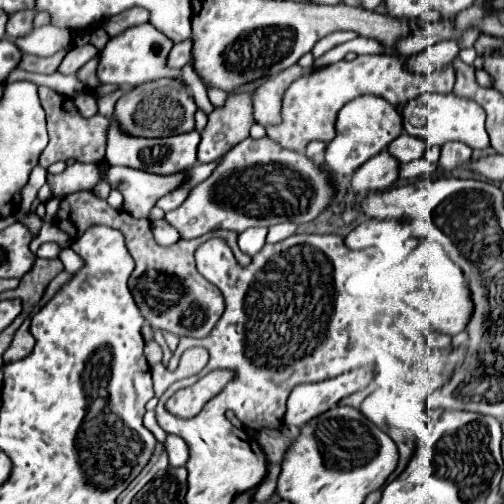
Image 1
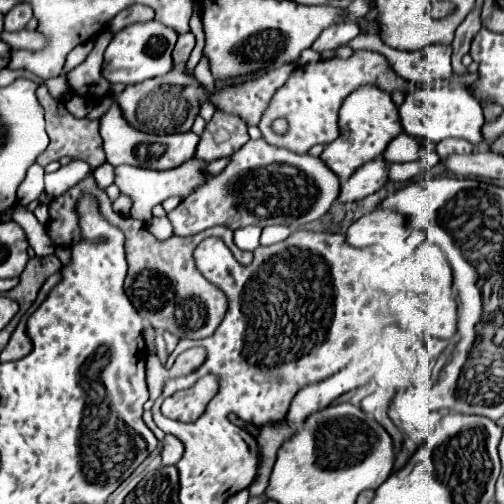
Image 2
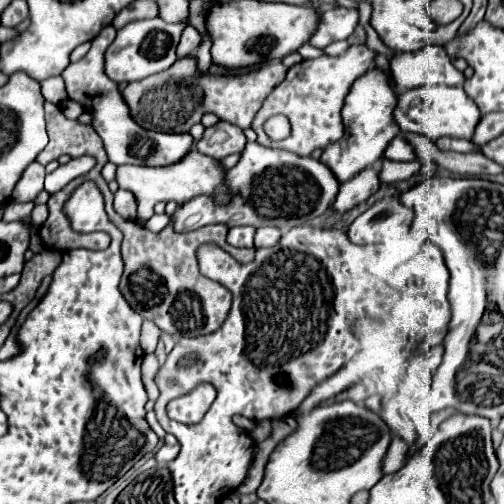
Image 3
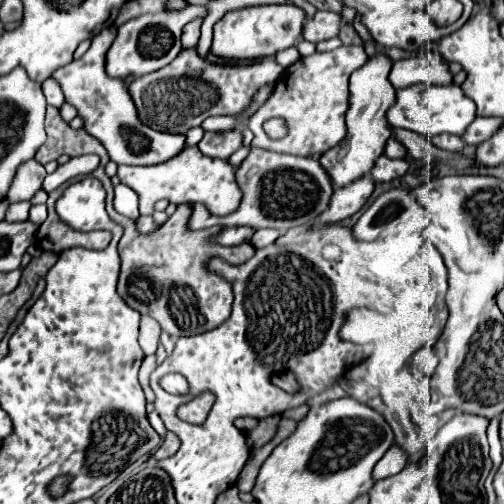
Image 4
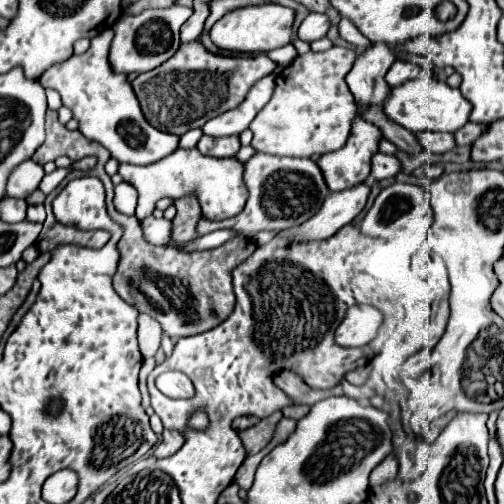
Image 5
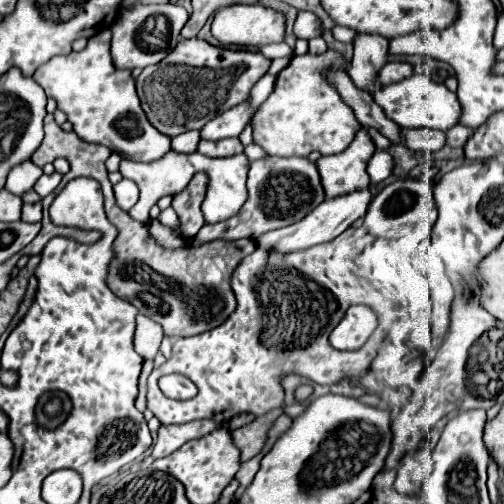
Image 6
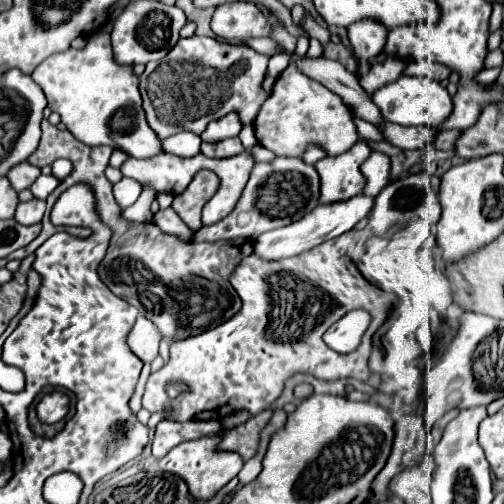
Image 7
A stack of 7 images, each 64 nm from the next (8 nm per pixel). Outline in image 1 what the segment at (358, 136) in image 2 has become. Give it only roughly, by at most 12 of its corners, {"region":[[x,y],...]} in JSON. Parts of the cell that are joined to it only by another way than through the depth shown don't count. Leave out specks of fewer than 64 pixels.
{"region":[[372,94],[336,120],[324,164],[350,178],[402,134],[400,112]]}

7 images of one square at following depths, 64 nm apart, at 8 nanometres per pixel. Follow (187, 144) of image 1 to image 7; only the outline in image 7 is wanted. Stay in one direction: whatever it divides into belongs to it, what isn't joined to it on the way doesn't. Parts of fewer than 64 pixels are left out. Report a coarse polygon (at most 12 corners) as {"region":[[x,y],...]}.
{"region":[[108,32],[32,72],[66,130],[134,158],[162,152]]}

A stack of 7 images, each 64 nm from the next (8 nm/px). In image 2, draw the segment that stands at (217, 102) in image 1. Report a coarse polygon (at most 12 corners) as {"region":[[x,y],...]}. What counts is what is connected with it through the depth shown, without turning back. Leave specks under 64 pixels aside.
{"region":[[205,56],[194,70],[196,79],[208,91],[214,90],[216,82]]}

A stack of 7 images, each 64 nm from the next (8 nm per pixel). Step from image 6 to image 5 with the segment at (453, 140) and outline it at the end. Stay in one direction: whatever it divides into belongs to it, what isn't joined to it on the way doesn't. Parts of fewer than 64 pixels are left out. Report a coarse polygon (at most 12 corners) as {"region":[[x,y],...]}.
{"region":[[464,124],[456,130],[456,146],[470,146],[484,124]]}

